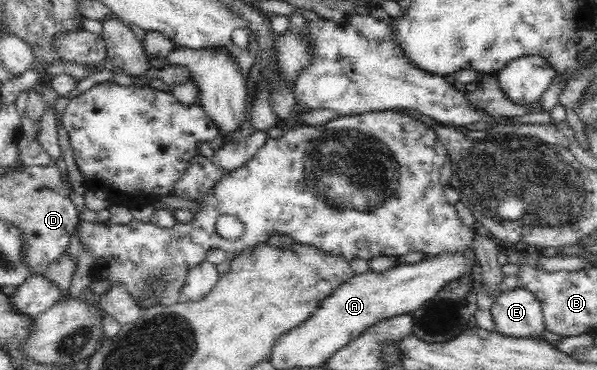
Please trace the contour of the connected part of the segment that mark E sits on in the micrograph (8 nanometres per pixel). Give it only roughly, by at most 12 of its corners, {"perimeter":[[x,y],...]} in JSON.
{"perimeter":[[527,289],[502,291],[489,311],[494,332],[537,338],[545,329]]}

